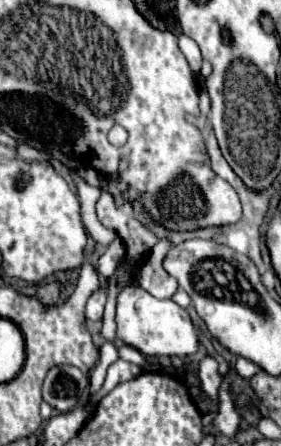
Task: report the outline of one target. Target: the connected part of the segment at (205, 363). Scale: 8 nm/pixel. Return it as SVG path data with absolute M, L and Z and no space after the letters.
M206 355L202 361L200 361L200 371L198 371L198 377L202 381L202 391L218 401L218 387L220 387L220 381L222 381L222 375L218 373L218 361L212 357L212 355Z

